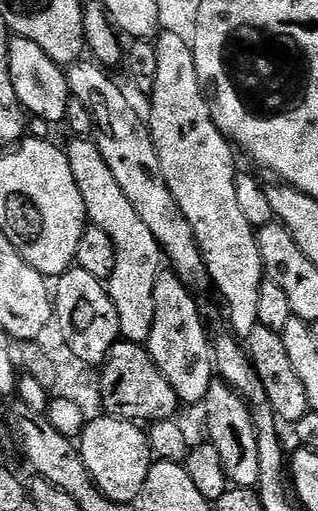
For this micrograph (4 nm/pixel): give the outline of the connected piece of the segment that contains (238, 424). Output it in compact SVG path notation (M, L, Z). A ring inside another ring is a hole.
M215 378L203 401L207 416L208 438L224 462L225 472L232 485L250 489L259 484L258 434L248 402L232 386Z

